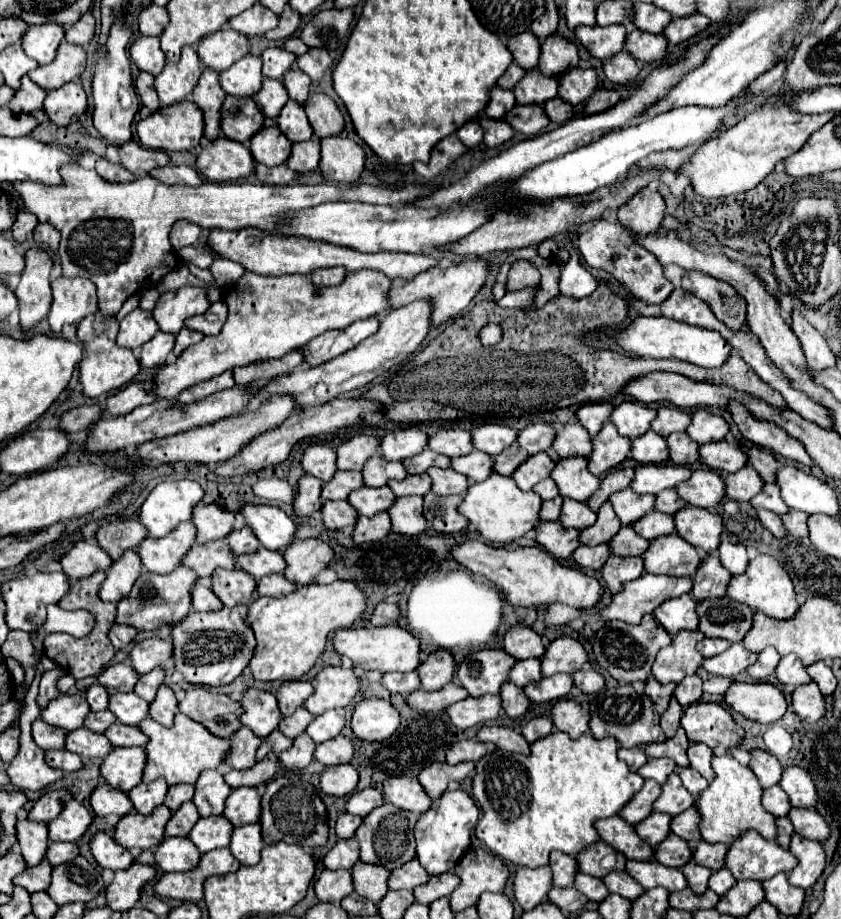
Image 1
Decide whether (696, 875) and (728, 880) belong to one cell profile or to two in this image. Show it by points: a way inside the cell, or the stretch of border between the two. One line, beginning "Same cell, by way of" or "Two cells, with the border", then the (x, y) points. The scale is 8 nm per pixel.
Two cells, with the border (709, 889), (708, 883), (710, 877), (712, 876), (712, 871)

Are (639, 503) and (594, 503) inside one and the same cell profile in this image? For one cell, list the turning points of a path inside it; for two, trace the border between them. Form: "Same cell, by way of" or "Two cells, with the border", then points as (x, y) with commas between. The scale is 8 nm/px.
Two cells, with the border (609, 501), (609, 498), (613, 494), (616, 494), (621, 490), (626, 490), (628, 487), (630, 487)

